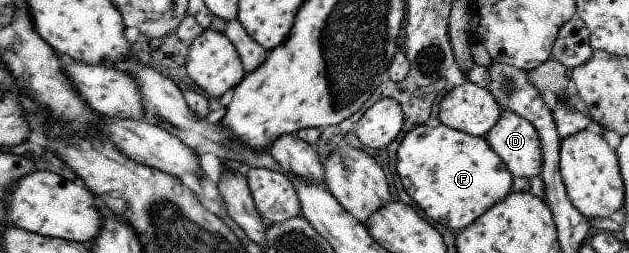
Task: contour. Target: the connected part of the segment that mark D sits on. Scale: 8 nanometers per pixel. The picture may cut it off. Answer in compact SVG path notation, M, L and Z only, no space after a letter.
M503 109L499 121L487 133L485 139L491 149L495 151L495 154L509 169L513 178L531 179L531 177L541 175L544 163L543 149L535 127L527 119L521 118L513 111Z

